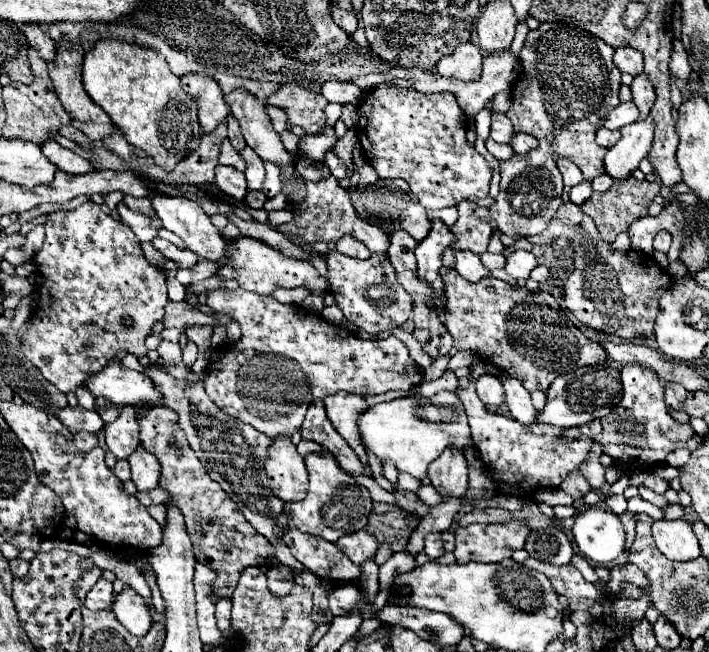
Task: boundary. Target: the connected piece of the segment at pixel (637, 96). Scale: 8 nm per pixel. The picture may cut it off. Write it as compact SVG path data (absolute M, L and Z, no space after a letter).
M638 74L630 88L632 88L632 94L634 94L634 104L640 110L640 118L638 120L644 120L650 114L650 108L652 108L654 100L656 100L654 88L652 88L650 80L644 74Z

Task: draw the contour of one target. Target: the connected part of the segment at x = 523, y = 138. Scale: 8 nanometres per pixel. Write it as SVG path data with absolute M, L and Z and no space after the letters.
M518 132L516 136L512 136L512 150L516 152L516 154L526 154L530 148L534 148L534 138L532 136L528 136L528 134L522 134L522 132Z

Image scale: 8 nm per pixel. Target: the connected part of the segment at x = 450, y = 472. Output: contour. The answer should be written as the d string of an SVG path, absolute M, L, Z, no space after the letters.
M446 448L428 468L428 478L432 486L444 498L464 496L468 488L468 472L466 472L466 458L464 454L454 448Z

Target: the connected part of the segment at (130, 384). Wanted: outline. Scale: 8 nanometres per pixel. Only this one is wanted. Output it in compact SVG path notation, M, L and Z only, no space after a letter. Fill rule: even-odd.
M120 360L108 362L102 370L94 372L86 382L82 382L82 388L92 392L96 398L106 398L116 406L128 406L128 404L152 404L162 406L162 394L152 384L148 374L128 370L122 366Z

